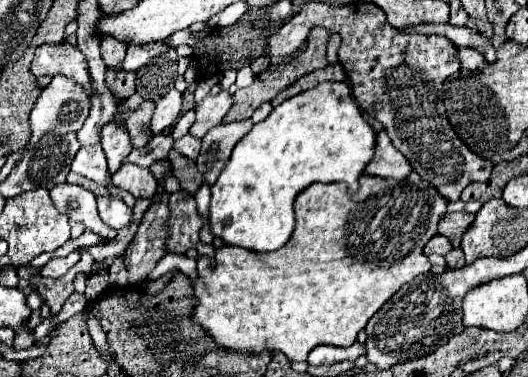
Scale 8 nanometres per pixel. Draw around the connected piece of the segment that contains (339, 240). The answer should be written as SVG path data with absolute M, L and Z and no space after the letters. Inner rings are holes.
M415 171L403 181L361 175L359 189L353 195L347 191L345 183L313 183L295 201L297 225L283 249L255 253L243 247L223 245L217 249L213 265L205 259L197 261L199 279L193 285L199 305L195 305L195 321L199 321L219 345L243 353L271 349L285 353L291 361L307 361L307 355L317 345L349 347L397 289L431 271L423 247L437 235L437 225L445 217L447 203L449 201Z

